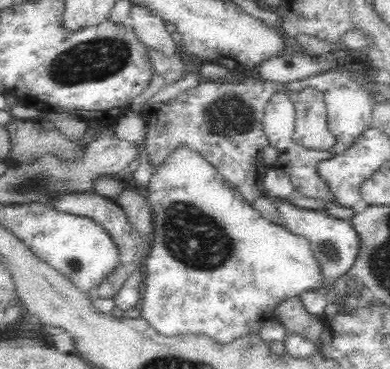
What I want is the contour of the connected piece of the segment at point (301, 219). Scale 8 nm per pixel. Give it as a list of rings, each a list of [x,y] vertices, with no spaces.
[[[276,203],[280,207],[282,219],[284,219],[284,227],[300,237],[304,237],[310,243],[310,255],[318,265],[318,283],[314,289],[308,289],[300,295],[306,311],[310,311],[310,315],[314,315],[316,319],[322,319],[326,307],[334,301],[334,289],[336,283],[348,275],[352,271],[352,267],[356,265],[356,259],[362,251],[362,237],[358,233],[358,229],[354,227],[352,221],[344,221],[344,219],[334,219],[322,211],[314,211],[314,209],[298,209],[292,203]]]

